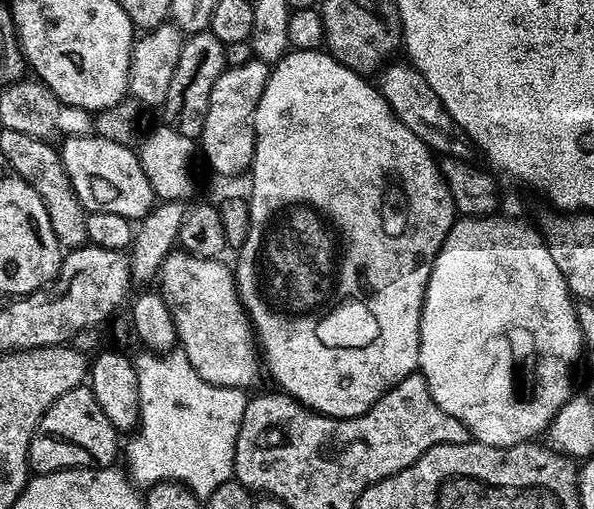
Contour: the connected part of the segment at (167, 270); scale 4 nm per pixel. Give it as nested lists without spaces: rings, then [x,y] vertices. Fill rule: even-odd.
[[[174,249],[162,261],[160,293],[174,318],[180,350],[188,357],[192,369],[196,369],[196,373],[212,385],[251,389],[250,387],[261,381],[262,375],[264,379],[264,359],[254,334],[254,325],[238,296],[235,272],[231,268],[229,271],[222,262],[221,258],[205,259],[190,255],[181,249]]]

